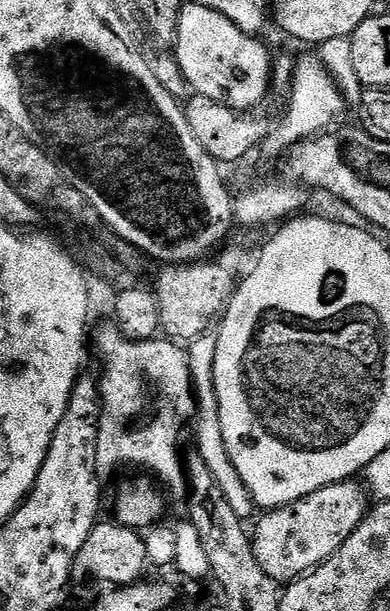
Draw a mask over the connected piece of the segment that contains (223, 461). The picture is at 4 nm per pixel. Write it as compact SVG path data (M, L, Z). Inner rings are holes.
M211 334L191 340L190 346L187 348L192 386L196 393L196 406L198 408L198 422L195 424L195 427L197 426L196 443L200 446L197 447L198 454L206 461L210 473L214 473L214 481L218 481L226 501L230 501L230 509L234 509L234 513L238 513L240 519L247 520L248 514L254 511L252 495L246 489L242 477L238 477L238 469L234 469L234 465L226 453L226 445L222 441L222 425L218 421L218 399L214 389L214 369L212 368L215 348L216 340Z

